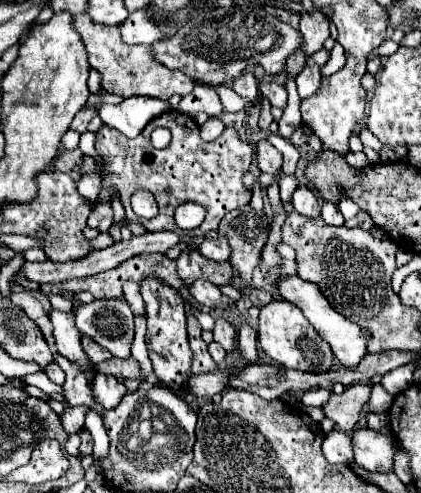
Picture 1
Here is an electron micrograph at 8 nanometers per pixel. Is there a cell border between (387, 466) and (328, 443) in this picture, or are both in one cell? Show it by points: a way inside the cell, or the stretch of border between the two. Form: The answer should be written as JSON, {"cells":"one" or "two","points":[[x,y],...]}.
{"cells":"two","points":[[351,434],[354,452],[354,466]]}

